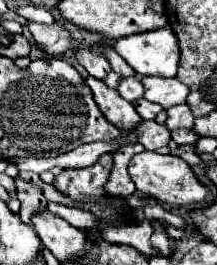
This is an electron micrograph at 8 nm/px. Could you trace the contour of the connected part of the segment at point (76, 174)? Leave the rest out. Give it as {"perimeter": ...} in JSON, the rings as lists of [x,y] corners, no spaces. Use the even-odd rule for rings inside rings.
{"perimeter":[[[100,156],[98,162],[92,168],[80,168],[80,170],[62,170],[60,176],[56,176],[54,186],[68,194],[70,198],[82,202],[80,208],[90,210],[100,218],[102,222],[110,224],[114,216],[124,214],[120,208],[108,206],[110,198],[104,192],[104,184],[112,170],[112,156]]]}

